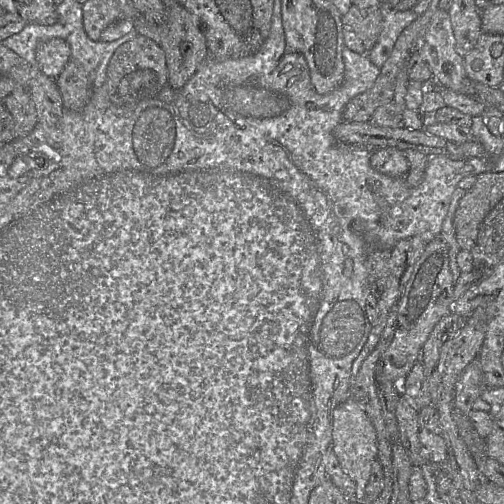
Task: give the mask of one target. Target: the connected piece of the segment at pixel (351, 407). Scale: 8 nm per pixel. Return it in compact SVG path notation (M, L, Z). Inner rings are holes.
M351 397L340 403L333 413L333 450L341 467L356 486L356 500L364 500L372 464L378 459L376 430L366 412Z

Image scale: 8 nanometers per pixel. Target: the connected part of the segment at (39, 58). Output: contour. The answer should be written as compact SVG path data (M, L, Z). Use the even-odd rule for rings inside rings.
M50 38L41 41L36 47L36 61L41 71L50 78L56 79L70 60L69 44L61 38Z

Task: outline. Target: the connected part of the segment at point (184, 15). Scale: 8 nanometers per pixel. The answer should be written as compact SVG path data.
M180 3L166 6L164 22L156 22L154 19L147 19L145 16L137 14L133 19L133 27L138 35L152 39L164 51L168 71L168 85L174 90L181 89L209 57L200 22Z

